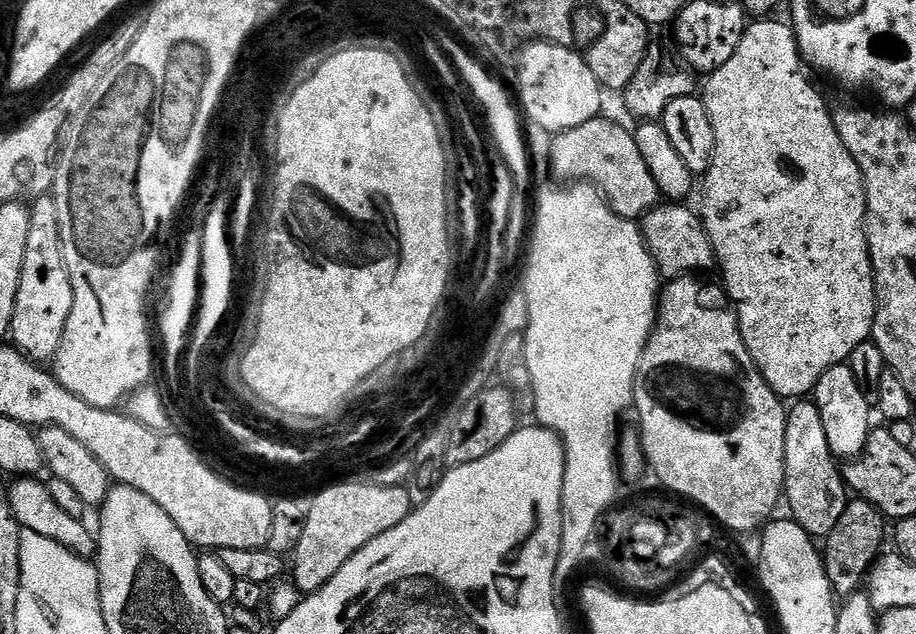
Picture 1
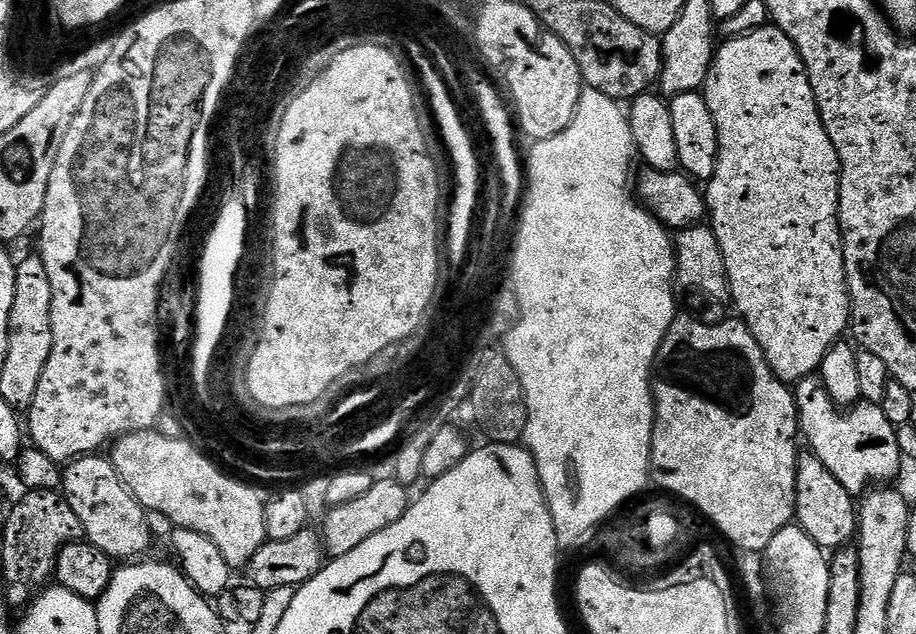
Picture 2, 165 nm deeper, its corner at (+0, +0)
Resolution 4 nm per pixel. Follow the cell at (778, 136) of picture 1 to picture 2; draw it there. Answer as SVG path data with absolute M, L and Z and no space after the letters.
M769 26L747 32L744 36L731 37L719 45L712 57L710 74L706 78L702 95L710 114L714 114L714 126L718 134L718 158L712 179L706 184L706 208L710 213L710 226L722 246L722 258L728 267L728 285L732 300L744 325L759 340L762 354L768 357L770 370L779 380L795 382L817 371L824 355L832 349L833 343L841 339L840 332L850 328L850 301L846 270L842 267L842 245L840 243L840 155L832 148L830 134L824 132L824 123L816 110L816 99L808 87L808 77L802 74L800 56L796 53L790 38L784 36L781 28Z

